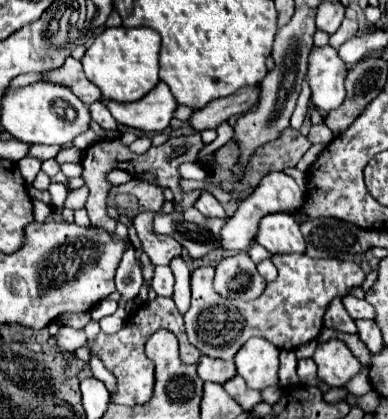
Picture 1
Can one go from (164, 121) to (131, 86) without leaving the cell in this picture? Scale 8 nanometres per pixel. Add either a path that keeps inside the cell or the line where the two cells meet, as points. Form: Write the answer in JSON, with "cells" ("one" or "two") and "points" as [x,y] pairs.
{"cells":"two","points":[[103,98],[115,100],[116,102],[135,102],[143,98],[148,92],[151,92],[156,87],[156,84],[161,81]]}

